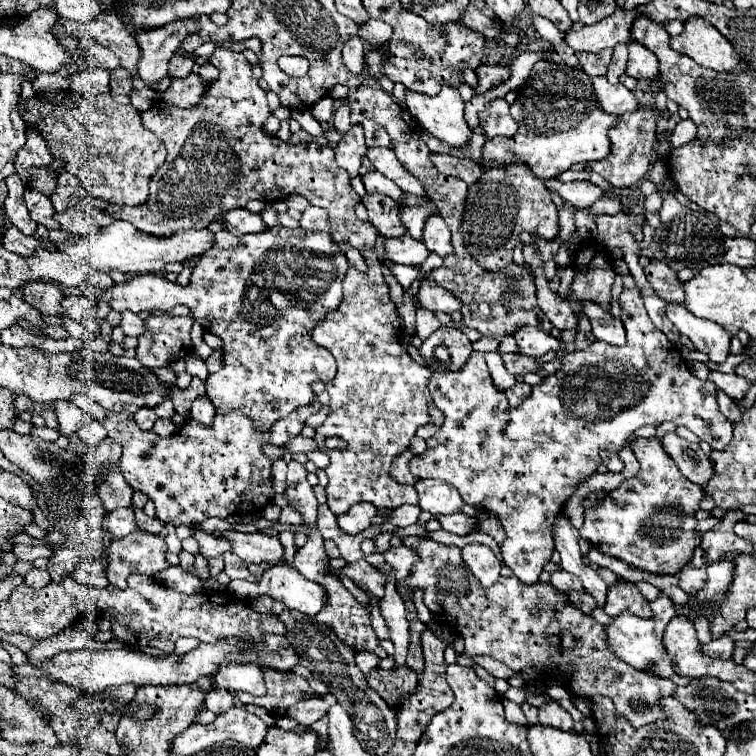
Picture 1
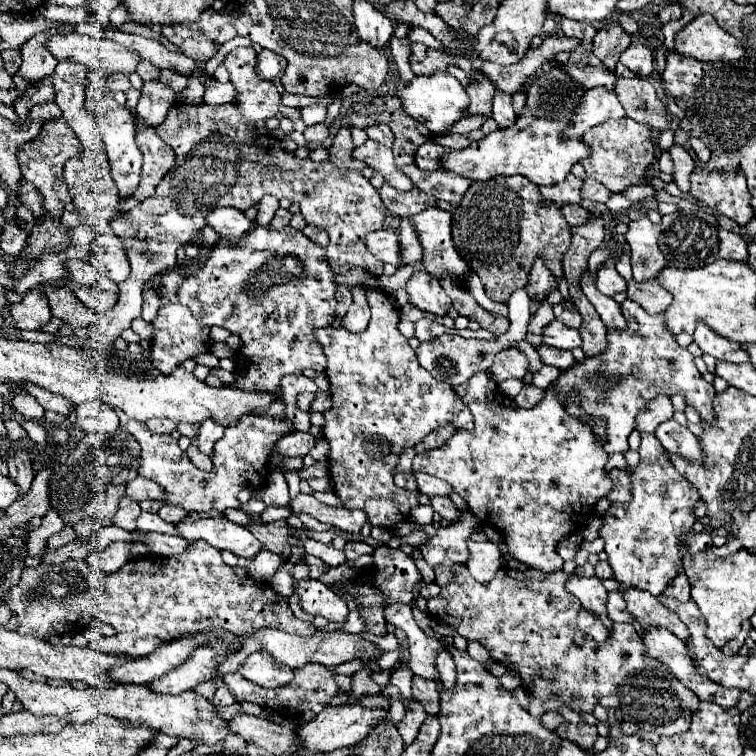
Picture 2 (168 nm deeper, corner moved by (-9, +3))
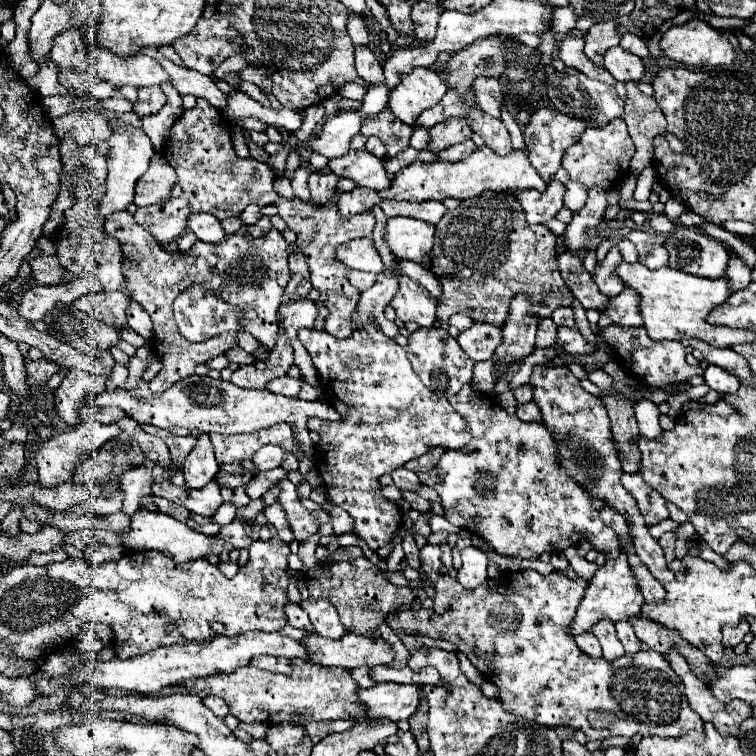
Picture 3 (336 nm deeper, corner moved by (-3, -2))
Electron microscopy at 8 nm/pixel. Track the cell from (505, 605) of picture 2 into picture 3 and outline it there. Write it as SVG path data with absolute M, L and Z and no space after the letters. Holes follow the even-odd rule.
M426 544L424 548L420 548L424 578L434 584L436 592L434 606L416 612L392 612L388 616L388 626L392 626L392 630L416 630L424 636L452 642L484 676L488 676L488 680L500 686L498 698L510 712L542 726L570 726L582 730L588 736L588 740L606 740L610 736L632 738L636 734L678 738L690 730L704 728L702 718L688 706L680 678L674 674L674 670L668 666L662 654L652 650L638 650L634 654L628 652L610 664L604 658L592 660L584 656L580 648L576 648L576 642L570 634L570 626L588 586L584 578L570 580L556 572L550 576L534 572L534 586L528 586L518 582L516 574L502 572L502 576L488 578L476 590L466 590L456 578L448 574L444 566L440 566L440 556L442 554L438 546Z

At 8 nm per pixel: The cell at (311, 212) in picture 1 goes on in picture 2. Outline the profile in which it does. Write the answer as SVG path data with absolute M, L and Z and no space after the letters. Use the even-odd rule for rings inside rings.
M306 225L306 227L302 229L302 233L304 233L312 243L316 243L318 247L326 247L326 245L328 245L328 233L322 231L322 229L318 229L318 227Z

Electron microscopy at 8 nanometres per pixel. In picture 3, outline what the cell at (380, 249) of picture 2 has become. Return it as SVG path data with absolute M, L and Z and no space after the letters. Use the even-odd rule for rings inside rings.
M358 238L346 244L340 244L340 248L336 250L336 256L338 260L342 260L346 266L354 270L364 270L372 274L378 274L384 270L380 254L374 248L374 242L370 238Z

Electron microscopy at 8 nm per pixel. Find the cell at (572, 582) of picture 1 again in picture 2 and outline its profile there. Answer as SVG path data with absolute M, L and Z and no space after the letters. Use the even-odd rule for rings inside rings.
M572 575L570 581L566 583L566 589L576 597L580 599L582 607L586 607L596 619L600 619L606 629L612 633L612 621L608 617L608 611L606 611L606 601L608 601L608 591L604 589L602 581L598 577L578 577L578 575Z

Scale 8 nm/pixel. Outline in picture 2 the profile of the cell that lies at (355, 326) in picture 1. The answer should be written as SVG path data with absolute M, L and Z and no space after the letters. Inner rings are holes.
M370 291L368 303L372 309L372 319L362 333L348 333L342 327L326 327L314 331L314 337L322 345L328 359L326 375L330 379L330 395L334 403L332 409L324 411L326 425L322 427L322 435L330 445L330 481L334 483L334 491L340 497L342 505L348 509L362 509L368 515L372 527L392 531L396 523L408 521L410 509L418 505L418 491L402 491L394 487L392 477L396 473L400 455L408 447L422 443L428 433L444 425L472 431L474 421L470 409L462 403L458 393L420 367L414 349L408 345L408 339L402 337L402 333L398 331L400 315L388 295Z

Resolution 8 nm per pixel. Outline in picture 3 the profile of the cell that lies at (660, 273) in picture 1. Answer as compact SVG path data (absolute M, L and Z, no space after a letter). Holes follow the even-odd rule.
M624 288L618 296L610 298L608 306L602 310L612 318L614 324L620 326L642 326L644 320L640 316L640 298L632 288Z

